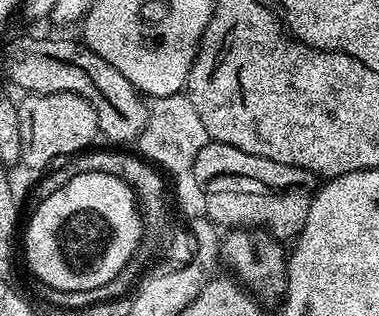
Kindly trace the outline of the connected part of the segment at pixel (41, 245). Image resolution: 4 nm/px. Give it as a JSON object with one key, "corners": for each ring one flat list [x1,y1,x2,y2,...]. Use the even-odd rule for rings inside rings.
{"corners":[[79,173,56,193,51,194,31,212,28,228,23,228,24,259,32,275,40,283,59,293,85,293,106,287,107,283,141,250,144,218,137,195,124,180,107,173]]}

